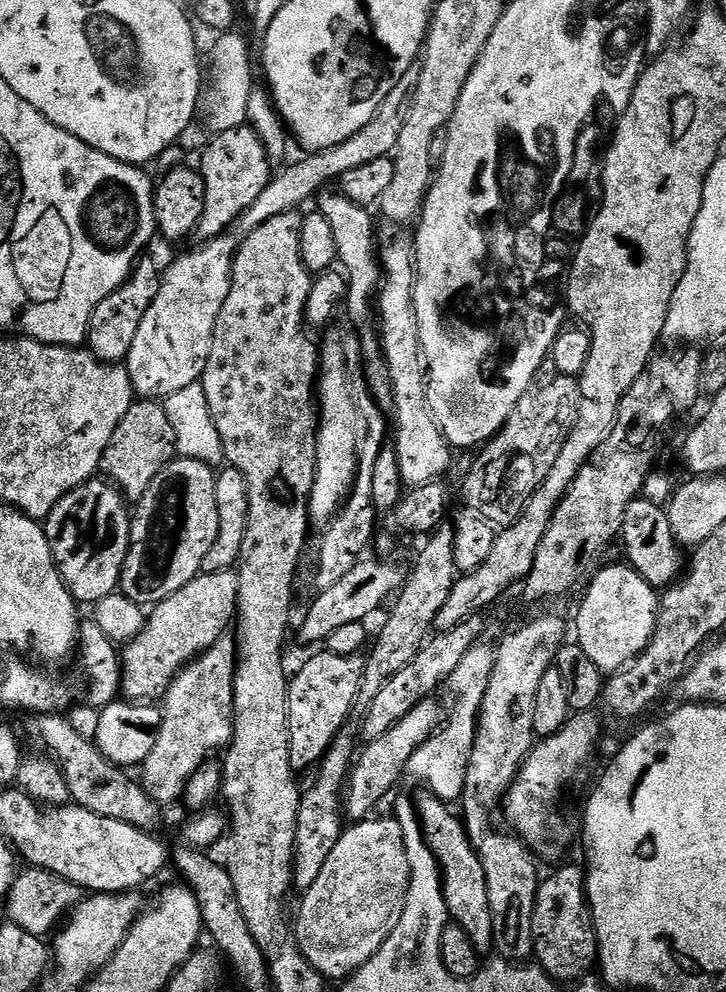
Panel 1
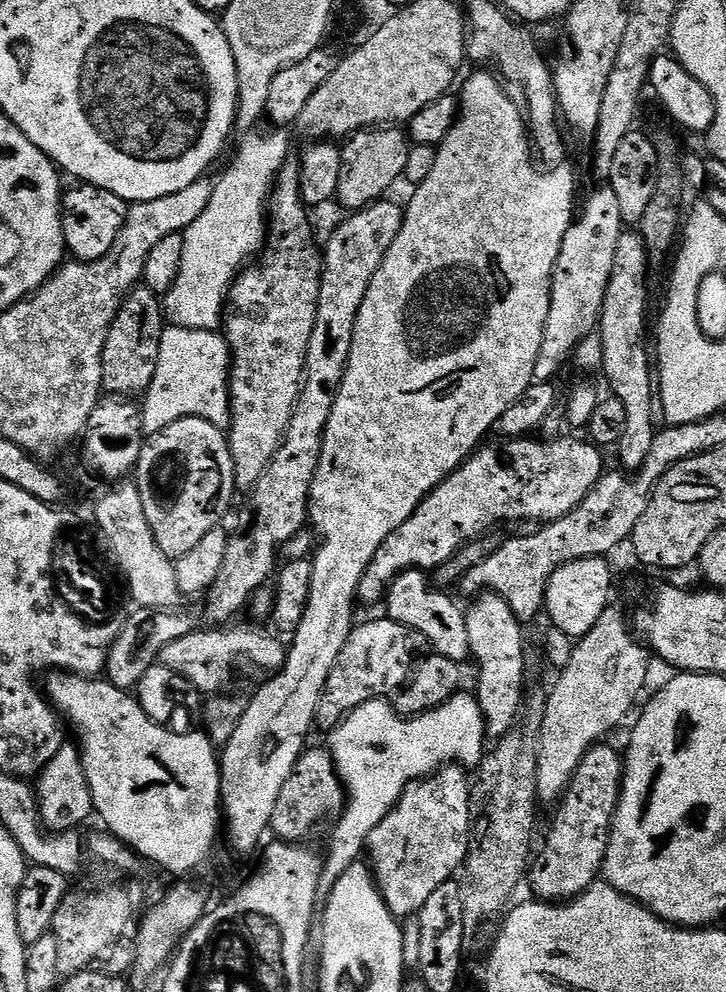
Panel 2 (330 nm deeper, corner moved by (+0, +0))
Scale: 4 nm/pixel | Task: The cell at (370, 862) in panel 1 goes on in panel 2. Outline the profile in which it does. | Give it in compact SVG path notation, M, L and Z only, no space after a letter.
M445 766L439 772L410 784L390 814L370 834L366 852L372 855L376 884L393 916L415 917L442 882L463 869L472 843L472 790L469 773L460 766Z

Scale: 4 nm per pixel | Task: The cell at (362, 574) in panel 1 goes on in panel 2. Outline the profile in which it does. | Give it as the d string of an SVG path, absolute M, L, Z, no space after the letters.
M500 438L497 439L497 444L485 443L477 448L420 503L418 510L414 510L414 514L410 514L410 518L406 518L406 522L402 522L402 526L394 530L394 534L390 534L390 538L386 538L386 542L382 542L382 546L378 546L378 554L374 554L366 574L362 574L362 582L356 591L359 603L376 604L379 600L381 603L387 597L388 585L403 572L441 568L464 545L479 541L483 532L488 532L507 520L551 522L570 514L570 510L577 508L582 498L586 498L586 494L590 494L592 487L600 481L606 465L600 457L601 449L596 444L564 439L552 438L544 442L548 444L539 444L536 438Z

